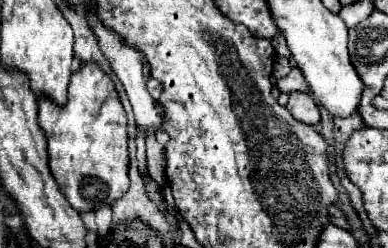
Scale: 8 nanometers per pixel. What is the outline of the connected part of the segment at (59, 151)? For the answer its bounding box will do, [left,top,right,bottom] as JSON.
[38,63,128,211]

